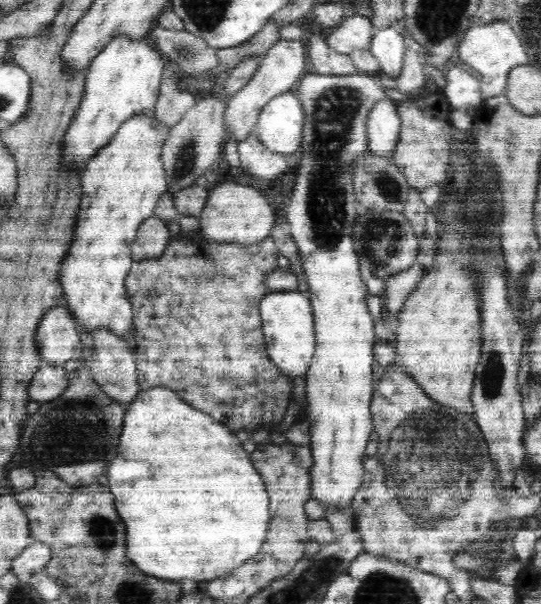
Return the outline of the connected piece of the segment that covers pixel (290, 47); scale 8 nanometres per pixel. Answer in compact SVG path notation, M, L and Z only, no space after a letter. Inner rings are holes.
M280 39L267 51L251 80L241 87L228 101L225 112L225 126L228 137L245 140L252 134L262 108L278 94L294 90L305 72L310 71L306 46L299 40Z

